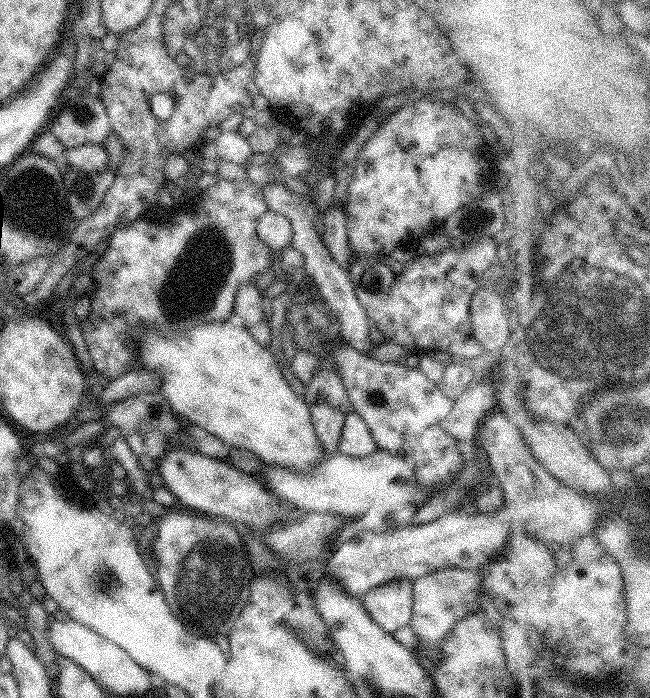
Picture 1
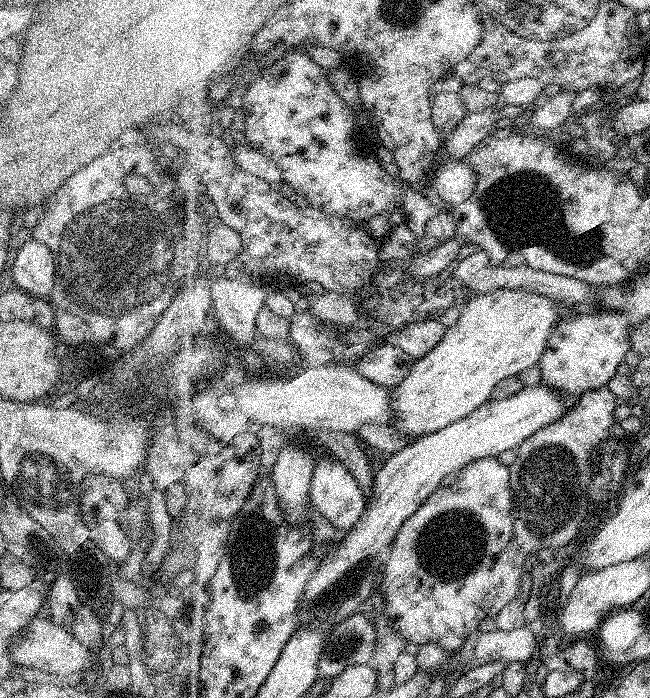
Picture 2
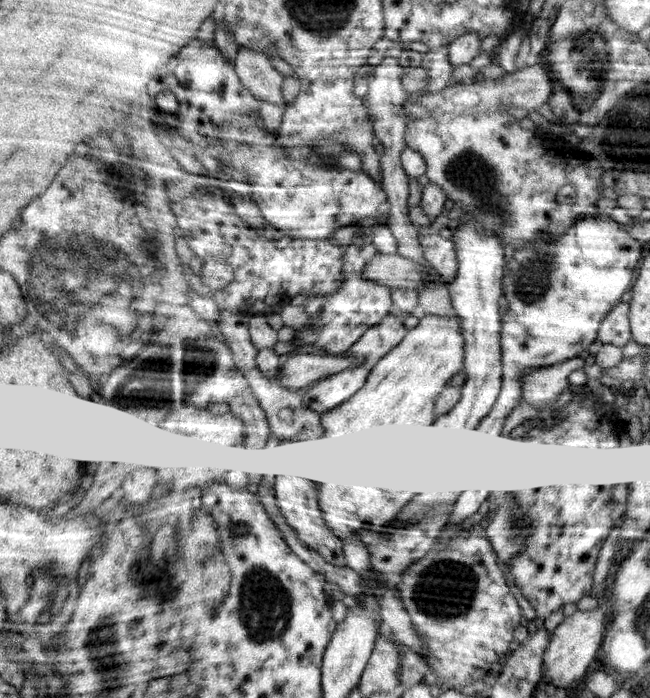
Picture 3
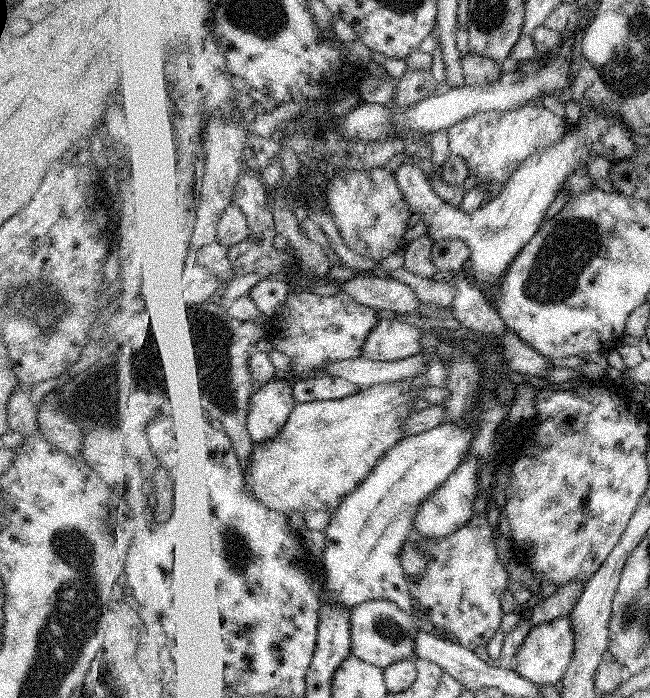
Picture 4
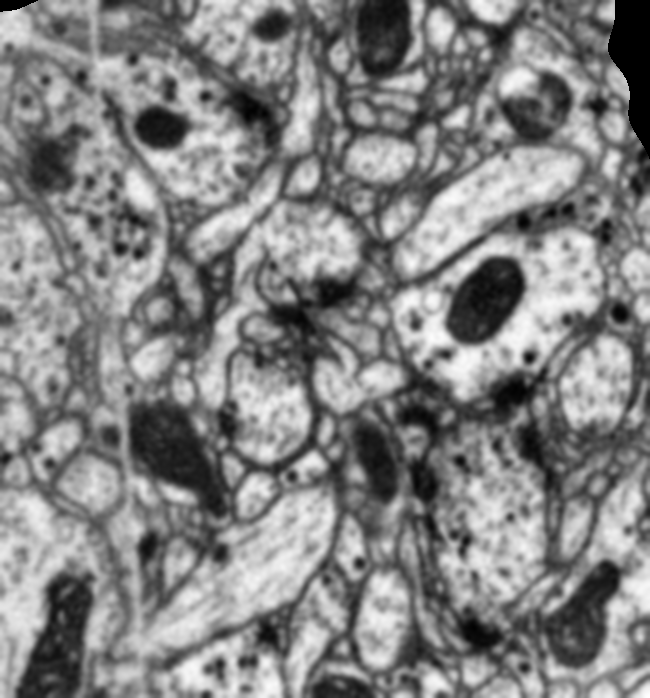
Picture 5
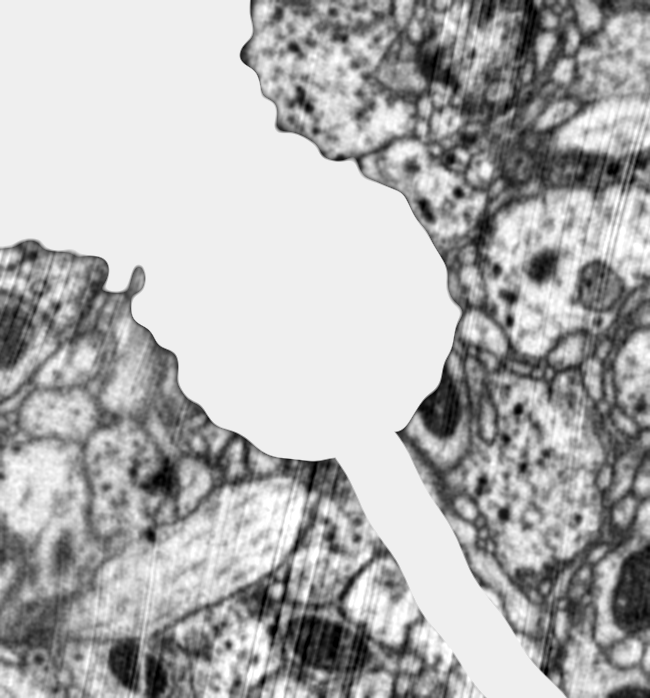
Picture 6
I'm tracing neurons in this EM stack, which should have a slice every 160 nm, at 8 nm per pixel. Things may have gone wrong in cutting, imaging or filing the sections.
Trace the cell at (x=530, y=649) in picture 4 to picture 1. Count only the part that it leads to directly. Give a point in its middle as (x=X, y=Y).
(x=108, y=666)

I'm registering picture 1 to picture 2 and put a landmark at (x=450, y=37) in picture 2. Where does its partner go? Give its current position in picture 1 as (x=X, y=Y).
(x=279, y=76)

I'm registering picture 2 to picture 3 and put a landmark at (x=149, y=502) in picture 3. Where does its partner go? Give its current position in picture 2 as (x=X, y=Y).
(x=146, y=436)

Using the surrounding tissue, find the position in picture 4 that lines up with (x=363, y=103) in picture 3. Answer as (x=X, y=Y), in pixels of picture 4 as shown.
(x=420, y=102)

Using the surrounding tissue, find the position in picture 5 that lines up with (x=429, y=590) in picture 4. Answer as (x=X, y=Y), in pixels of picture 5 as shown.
(x=381, y=658)

